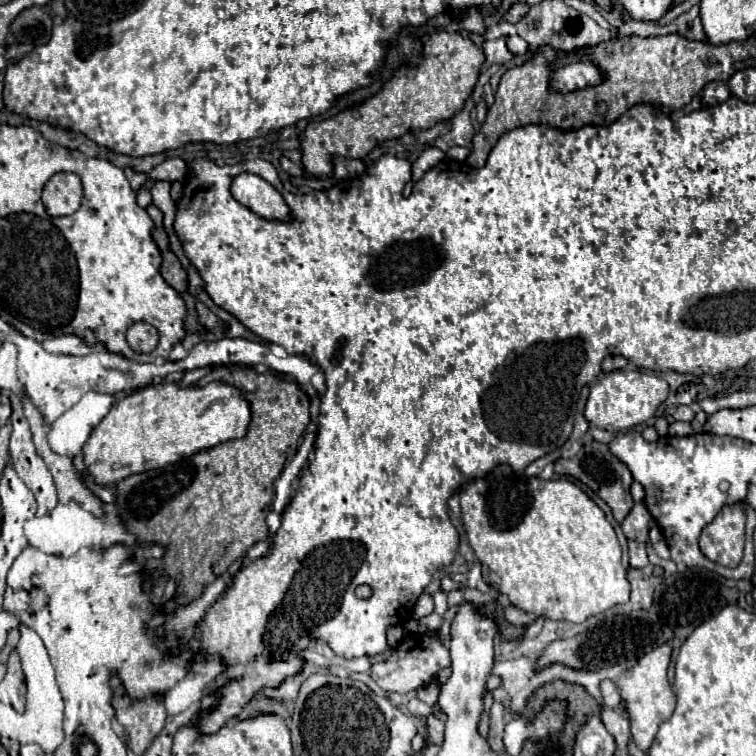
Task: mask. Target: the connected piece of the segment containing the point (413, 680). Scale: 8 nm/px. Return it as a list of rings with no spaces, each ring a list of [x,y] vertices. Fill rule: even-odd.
[[[438,634],[432,636],[432,644],[434,644],[434,650],[428,650],[428,648],[422,648],[422,646],[394,648],[386,660],[378,660],[378,662],[372,664],[370,676],[386,692],[410,692],[410,690],[416,690],[416,688],[428,684],[442,668],[450,666],[448,650],[446,650],[446,646],[444,646],[444,642]]]

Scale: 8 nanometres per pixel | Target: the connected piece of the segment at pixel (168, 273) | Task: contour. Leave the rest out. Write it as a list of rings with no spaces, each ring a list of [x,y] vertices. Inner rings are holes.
[[[166,250],[162,252],[162,266],[160,266],[160,274],[164,276],[164,280],[178,292],[184,292],[186,286],[188,286],[188,280],[186,280],[186,272],[184,268],[180,266],[178,258]]]

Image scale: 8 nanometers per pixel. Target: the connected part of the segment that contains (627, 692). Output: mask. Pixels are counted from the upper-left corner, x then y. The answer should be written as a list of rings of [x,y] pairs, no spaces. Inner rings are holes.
[[[662,644],[662,646],[654,648],[652,652],[644,654],[638,660],[636,666],[624,670],[618,678],[618,688],[620,688],[620,694],[626,702],[628,716],[630,716],[632,742],[640,750],[648,750],[652,746],[652,740],[658,732],[658,726],[672,716],[674,706],[676,706],[676,696],[674,696],[668,678],[666,678],[666,670],[668,670],[671,662],[671,654],[672,648],[668,644]]]

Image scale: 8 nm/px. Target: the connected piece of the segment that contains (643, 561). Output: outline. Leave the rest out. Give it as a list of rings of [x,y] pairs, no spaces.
[[[628,540],[628,552],[630,552],[630,566],[632,568],[644,568],[648,564],[648,554],[646,554],[646,546],[636,542],[636,540]]]

